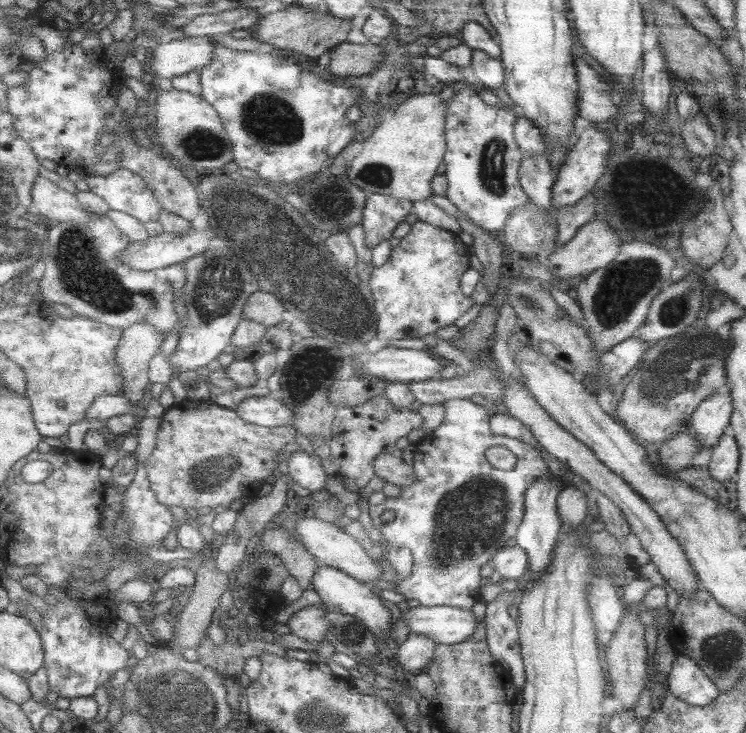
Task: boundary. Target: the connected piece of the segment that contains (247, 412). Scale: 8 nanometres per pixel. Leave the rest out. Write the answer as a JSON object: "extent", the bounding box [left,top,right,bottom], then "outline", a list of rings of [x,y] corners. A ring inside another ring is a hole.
{"extent":[237,394,295,428],"outline":[[[271,394],[265,398],[247,398],[237,406],[237,412],[249,424],[263,428],[289,426],[295,420],[295,414],[285,406],[285,400],[281,400],[281,396],[271,396]]]}

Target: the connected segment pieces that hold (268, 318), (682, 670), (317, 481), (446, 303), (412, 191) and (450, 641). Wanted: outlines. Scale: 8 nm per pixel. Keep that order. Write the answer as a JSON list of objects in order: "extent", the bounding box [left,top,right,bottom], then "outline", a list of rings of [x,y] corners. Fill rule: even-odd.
[{"extent":[245,292,287,328],"outline":[[[255,292],[247,302],[245,320],[259,322],[269,328],[283,320],[285,310],[287,310],[287,306],[281,302],[279,296],[271,294],[271,292]]]},{"extent":[667,654,719,708],"outline":[[[675,654],[671,670],[667,674],[667,686],[675,698],[695,708],[703,708],[719,696],[717,686],[689,656],[683,654]]]},{"extent":[289,450,337,492],"outline":[[[297,450],[297,452],[293,452],[291,458],[289,458],[289,476],[291,476],[297,484],[301,484],[303,488],[315,492],[315,490],[325,488],[327,482],[329,482],[329,478],[335,478],[337,474],[327,476],[319,460],[311,458],[311,456],[305,454],[303,450]]]},{"extent":[361,222,475,354],"outline":[[[413,222],[411,232],[401,238],[401,244],[393,250],[391,260],[373,270],[371,290],[377,302],[379,314],[379,334],[361,354],[377,354],[383,348],[389,348],[395,340],[403,338],[427,338],[435,336],[439,328],[451,326],[461,318],[475,300],[461,292],[461,276],[469,270],[469,246],[463,244],[459,234],[433,226],[429,222]]]},{"extent":[345,94,447,202],"outline":[[[439,94],[409,98],[389,118],[383,118],[345,174],[349,174],[353,186],[361,186],[369,196],[389,194],[413,202],[431,200],[435,194],[433,180],[447,156],[447,116],[447,102]]]},{"extent":[401,606,483,646],"outline":[[[405,606],[401,620],[407,622],[411,634],[433,638],[445,646],[467,642],[483,622],[471,610],[453,606]]]}]

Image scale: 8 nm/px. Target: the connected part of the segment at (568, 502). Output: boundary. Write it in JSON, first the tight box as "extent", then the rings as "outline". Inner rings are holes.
{"extent":[555,484,587,528],"outline":[[[565,484],[555,500],[555,512],[559,518],[561,528],[563,526],[579,526],[581,522],[587,522],[587,500],[581,488]]]}

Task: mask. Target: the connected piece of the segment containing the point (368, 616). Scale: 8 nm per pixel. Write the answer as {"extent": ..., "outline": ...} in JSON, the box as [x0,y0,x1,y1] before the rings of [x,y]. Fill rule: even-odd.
{"extent":[313,566,393,642],"outline":[[[323,566],[323,568],[317,572],[317,576],[315,576],[315,580],[313,580],[313,586],[315,586],[315,592],[319,594],[323,606],[327,606],[331,614],[337,614],[337,616],[341,616],[341,614],[355,616],[355,618],[359,618],[361,622],[365,622],[365,626],[367,626],[377,638],[381,638],[381,640],[385,640],[385,642],[391,642],[391,638],[389,638],[389,628],[391,628],[391,618],[393,618],[393,616],[391,616],[389,606],[387,606],[385,602],[381,602],[383,598],[379,596],[379,590],[377,590],[377,588],[373,588],[373,586],[361,582],[359,578],[353,578],[351,574],[339,570],[339,568],[331,568],[331,566]]]}

